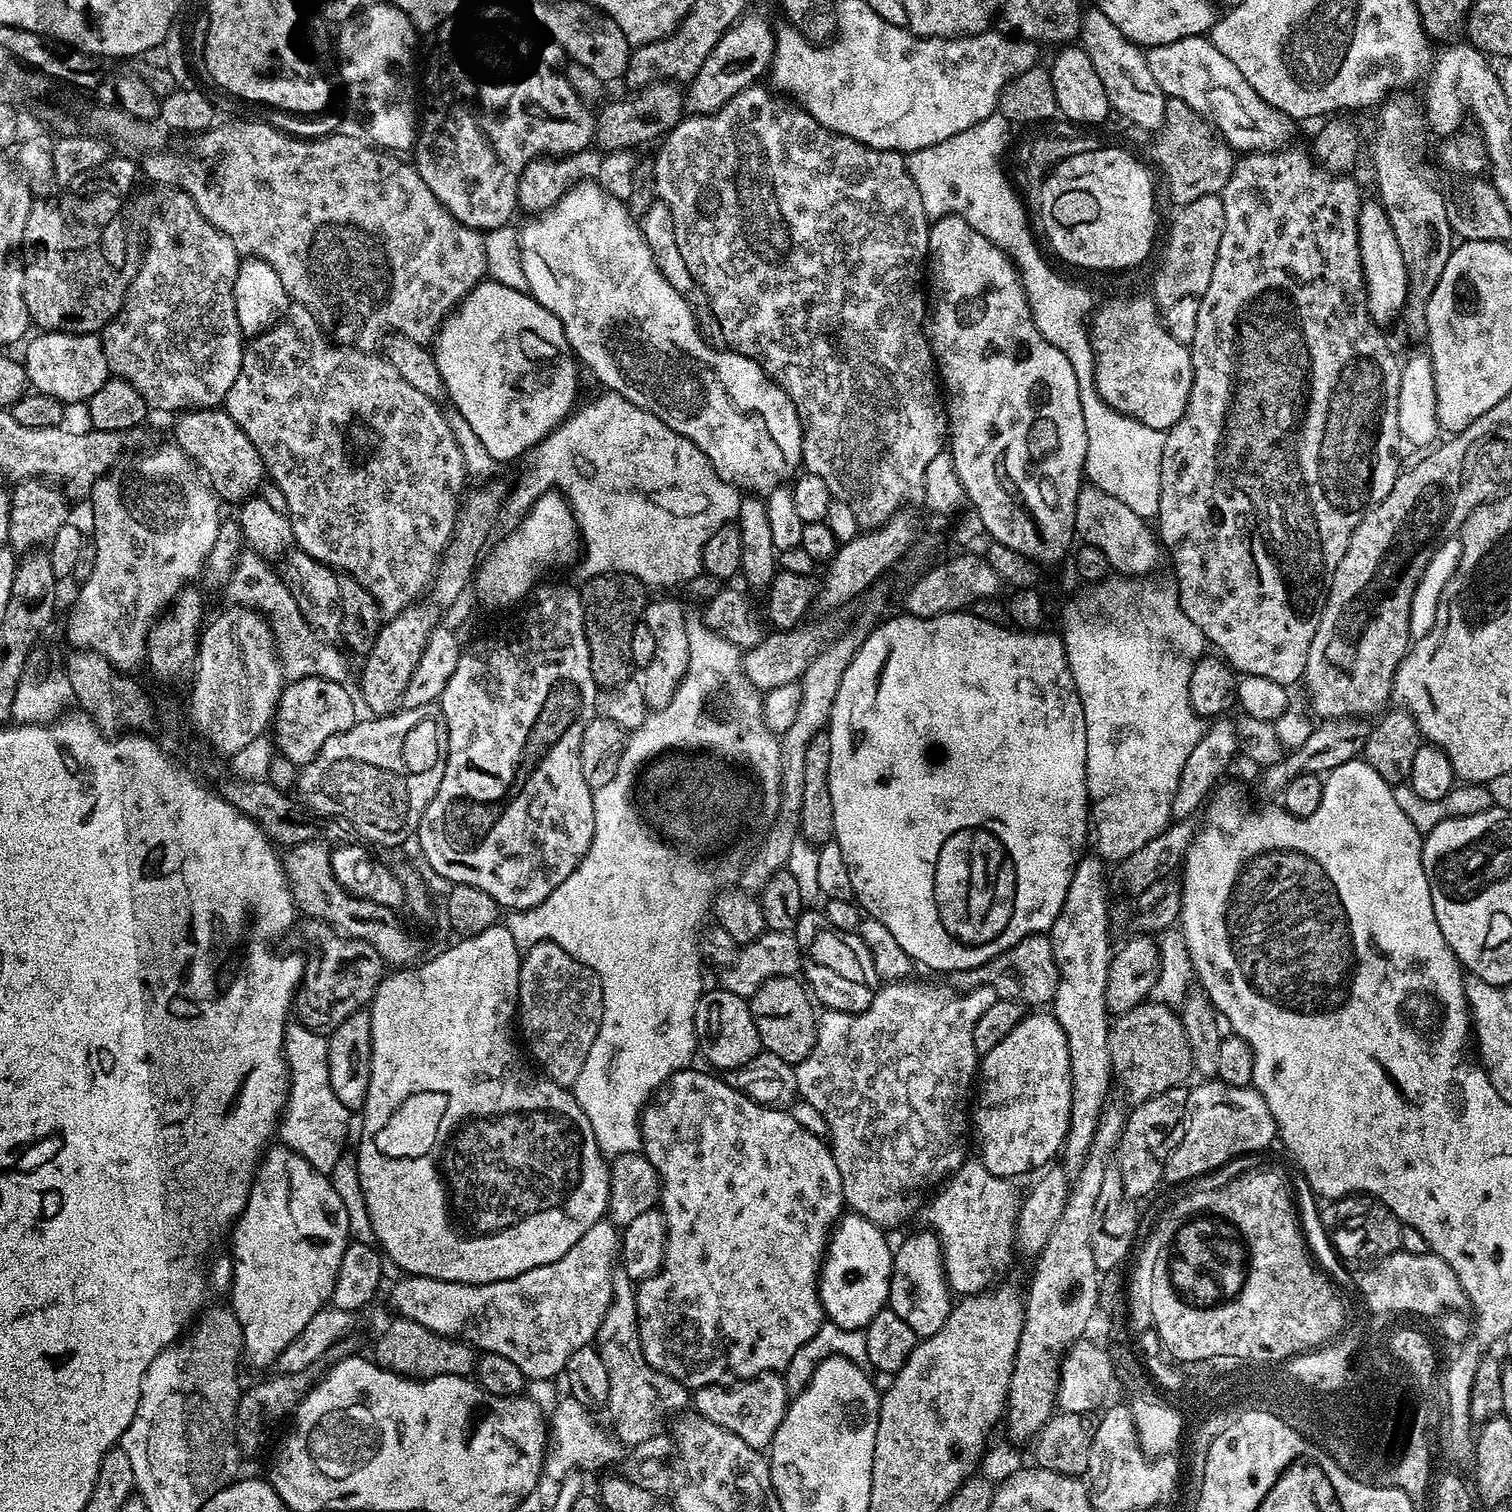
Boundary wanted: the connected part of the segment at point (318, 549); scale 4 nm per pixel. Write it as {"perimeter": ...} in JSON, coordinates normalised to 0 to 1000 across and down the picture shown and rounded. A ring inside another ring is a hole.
{"perimeter":[[[194,200],[185,214],[171,220],[167,224],[169,226],[167,228],[166,226],[162,229],[157,250],[155,250],[155,255],[152,255],[147,269],[152,274],[152,276],[155,276],[155,279],[157,279],[163,290],[168,292],[175,306],[175,313],[179,317],[180,315],[183,319],[183,323],[188,330],[187,335],[193,345],[194,358],[198,364],[205,366],[218,376],[233,381],[239,388],[246,386],[246,381],[267,381],[267,386],[270,386],[272,381],[288,381],[291,368],[299,358],[302,342],[304,341],[306,329],[308,325],[307,319],[310,317],[311,307],[308,304],[308,297],[307,299],[304,297],[296,276],[291,273],[292,268],[289,265],[282,263],[282,261],[278,261],[277,258],[274,258],[274,255],[271,255],[271,253],[269,253],[269,250],[266,250],[266,247],[263,247],[263,245],[261,245],[261,242],[258,242],[253,235],[248,232],[240,233],[239,230],[228,229],[225,226],[219,228],[214,223],[209,212],[211,212],[210,207],[200,201]]]}

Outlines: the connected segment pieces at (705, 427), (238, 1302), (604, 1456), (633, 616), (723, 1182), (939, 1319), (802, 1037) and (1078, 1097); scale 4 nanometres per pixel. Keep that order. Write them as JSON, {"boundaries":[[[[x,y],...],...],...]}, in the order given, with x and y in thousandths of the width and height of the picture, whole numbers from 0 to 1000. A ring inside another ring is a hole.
{"boundaries":[[[[381,120],[364,139],[359,141],[356,144],[350,146],[352,146],[347,151],[345,150],[343,155],[345,177],[348,179],[351,195],[358,202],[361,202],[361,205],[364,205],[369,210],[373,216],[374,224],[381,234],[382,239],[386,243],[387,241],[400,254],[399,256],[401,259],[408,259],[409,262],[413,262],[417,266],[425,269],[428,272],[431,272],[438,276],[446,285],[459,292],[468,301],[477,316],[482,317],[490,324],[495,323],[497,325],[507,327],[511,325],[513,323],[521,321],[522,316],[527,314],[532,300],[532,284],[529,280],[529,274],[526,273],[525,266],[519,260],[518,257],[506,246],[501,238],[497,238],[495,235],[491,235],[489,233],[483,231],[476,233],[475,231],[468,228],[470,227],[464,222],[454,198],[451,194],[448,194],[448,192],[446,192],[446,189],[443,189],[443,187],[440,187],[440,184],[437,181],[437,177],[431,170],[431,166],[427,160],[424,149],[419,147],[419,144],[414,137],[413,132],[406,131],[400,124],[394,120]]],[[[180,758],[175,761],[171,772],[169,774],[169,780],[167,782],[167,787],[164,790],[164,796],[160,800],[160,803],[157,804],[155,810],[152,813],[152,821],[153,820],[153,862],[152,862],[152,867],[156,870],[157,874],[159,876],[160,882],[161,883],[161,890],[171,890],[172,896],[171,896],[171,906],[177,906],[182,903],[184,896],[187,896],[187,893],[189,893],[189,890],[192,890],[192,888],[194,888],[194,885],[197,885],[198,881],[202,878],[202,874],[205,874],[205,872],[208,872],[208,869],[210,869],[212,865],[215,864],[219,860],[220,854],[221,853],[221,848],[224,845],[224,840],[226,837],[226,829],[231,824],[231,818],[230,818],[230,799],[228,797],[228,794],[225,792],[225,788],[219,783],[218,778],[214,777],[210,773],[206,772],[204,768],[200,765],[194,760],[188,758]]],[[[378,922],[372,923],[364,935],[363,956],[360,958],[359,972],[355,981],[355,990],[360,998],[364,999],[368,993],[368,987],[375,974],[378,973],[389,974],[396,972],[401,968],[409,968],[413,962],[413,956],[404,948],[399,948],[390,938],[388,929],[380,925]]],[[[397,378],[396,381],[390,381],[386,385],[386,389],[384,388],[383,392],[384,397],[386,399],[386,419],[390,430],[390,446],[395,456],[405,456],[419,447],[417,427],[419,423],[419,417],[424,413],[426,407],[427,387],[413,378]]],[[[458,708],[446,709],[436,726],[437,730],[429,729],[423,739],[425,761],[437,777],[436,798],[439,802],[439,810],[442,812],[442,823],[439,825],[438,839],[429,846],[423,847],[421,853],[423,890],[427,901],[456,919],[470,915],[483,917],[497,913],[498,910],[503,910],[505,907],[515,908],[521,904],[525,896],[541,882],[542,876],[546,873],[542,862],[541,845],[552,810],[559,798],[554,769],[552,769],[550,759],[543,752],[536,750],[536,747],[531,746],[521,735],[501,730],[497,725],[492,725],[481,714],[473,714],[466,709]]],[[[610,813],[611,815],[606,815],[604,817],[601,817],[596,821],[595,825],[592,826],[590,831],[590,845],[589,845],[589,853],[587,854],[587,864],[591,866],[591,869],[594,869],[594,872],[597,872],[597,874],[599,874],[599,877],[602,877],[602,880],[604,880],[606,884],[610,885],[612,884],[617,884],[620,880],[623,880],[623,877],[626,874],[626,872],[630,868],[631,864],[631,857],[627,851],[627,845],[624,843],[624,828],[622,825],[622,819],[618,815],[616,813]]],[[[513,646],[507,648],[496,660],[499,679],[501,679],[503,692],[509,698],[517,700],[524,705],[530,704],[538,694],[541,669],[537,667],[538,659],[526,646]]],[[[718,565],[710,575],[705,597],[696,610],[694,621],[701,648],[698,651],[697,671],[706,687],[709,728],[706,752],[702,760],[702,772],[707,778],[712,778],[720,768],[720,762],[728,744],[728,737],[733,729],[733,719],[737,717],[733,681],[734,670],[731,665],[731,647],[735,636],[736,625],[733,625],[734,597],[730,588],[730,571],[725,566]]]]}

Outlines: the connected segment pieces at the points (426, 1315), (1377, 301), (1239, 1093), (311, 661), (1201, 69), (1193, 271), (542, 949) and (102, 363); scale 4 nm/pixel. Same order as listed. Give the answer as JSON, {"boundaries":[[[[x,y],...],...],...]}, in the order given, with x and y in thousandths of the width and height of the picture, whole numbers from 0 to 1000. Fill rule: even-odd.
{"boundaries":[[[[400,806],[396,807],[393,811],[390,811],[390,813],[388,813],[388,816],[385,816],[385,819],[382,819],[382,821],[377,827],[374,827],[374,829],[372,832],[369,832],[366,835],[364,835],[361,837],[356,837],[353,840],[348,840],[348,843],[343,843],[337,847],[330,847],[329,848],[324,848],[323,849],[304,849],[303,848],[298,848],[297,847],[290,847],[290,845],[284,845],[284,844],[268,843],[268,847],[265,847],[259,852],[259,862],[262,864],[261,870],[268,873],[273,873],[276,874],[276,877],[282,877],[282,880],[287,880],[293,884],[304,885],[312,890],[313,892],[317,894],[326,894],[327,896],[332,896],[335,898],[337,898],[337,901],[340,901],[340,903],[343,903],[343,906],[345,906],[345,909],[350,913],[364,913],[370,911],[374,907],[375,899],[381,893],[391,890],[394,885],[394,881],[397,878],[398,872],[401,869],[401,866],[405,860],[405,843],[406,837],[409,833],[410,827],[411,815],[404,807]]],[[[903,132],[898,142],[899,155],[899,170],[902,177],[902,187],[905,188],[905,204],[909,213],[919,216],[927,211],[927,206],[931,198],[932,179],[929,175],[927,161],[923,156],[922,149],[912,132]]],[[[794,716],[791,722],[790,720],[788,723],[784,733],[783,752],[770,769],[770,780],[780,783],[782,780],[796,778],[822,762],[838,760],[845,751],[844,743],[833,722],[818,721],[816,718],[806,716]]],[[[167,364],[159,364],[159,368],[156,370],[155,377],[147,387],[148,394],[151,397],[150,399],[159,402],[166,402],[176,408],[177,412],[180,414],[180,422],[183,427],[183,433],[188,448],[193,450],[199,450],[203,447],[207,447],[211,450],[229,450],[230,439],[228,437],[227,433],[222,429],[223,427],[222,425],[215,423],[214,421],[212,421],[204,413],[202,409],[200,407],[200,403],[197,402],[197,398],[194,396],[192,388],[188,386],[187,380],[183,376],[182,378],[179,374],[181,374],[177,370]]],[[[798,23],[788,24],[782,25],[779,28],[763,30],[759,32],[758,36],[761,49],[763,49],[763,54],[766,54],[766,57],[769,57],[771,64],[782,65],[784,67],[784,70],[787,70],[800,82],[802,83],[804,87],[810,91],[810,93],[818,101],[845,101],[853,97],[854,93],[852,92],[854,91],[854,84],[856,84],[854,77],[851,76],[850,74],[846,74],[845,71],[837,68],[829,60],[829,57],[827,57],[827,54],[824,54],[824,52],[821,52],[821,46],[819,46],[819,44],[816,44],[816,41],[813,41],[813,38],[811,38],[811,36],[806,34]]],[[[796,130],[790,131],[790,134],[780,136],[778,144],[772,151],[772,159],[770,161],[770,170],[767,172],[767,178],[762,183],[761,195],[765,202],[772,202],[782,197],[793,197],[796,195],[798,189],[800,189],[800,181],[803,181],[803,173],[806,173],[806,160],[808,160],[808,152],[811,149],[810,130]]],[[[359,622],[346,630],[341,660],[343,680],[343,682],[344,680],[347,682],[346,690],[348,693],[349,690],[353,698],[351,700],[363,714],[371,717],[372,720],[378,720],[381,716],[382,710],[385,710],[385,705],[388,705],[388,697],[390,697],[390,692],[393,692],[393,687],[396,687],[397,674],[399,670],[399,655],[396,644],[392,640],[388,640],[387,638],[382,636],[382,634],[372,628],[372,626]]],[[[27,219],[19,228],[15,235],[16,246],[19,255],[28,261],[33,261],[48,269],[54,265],[58,266],[73,251],[69,228],[65,222],[52,222],[46,220]]]]}

